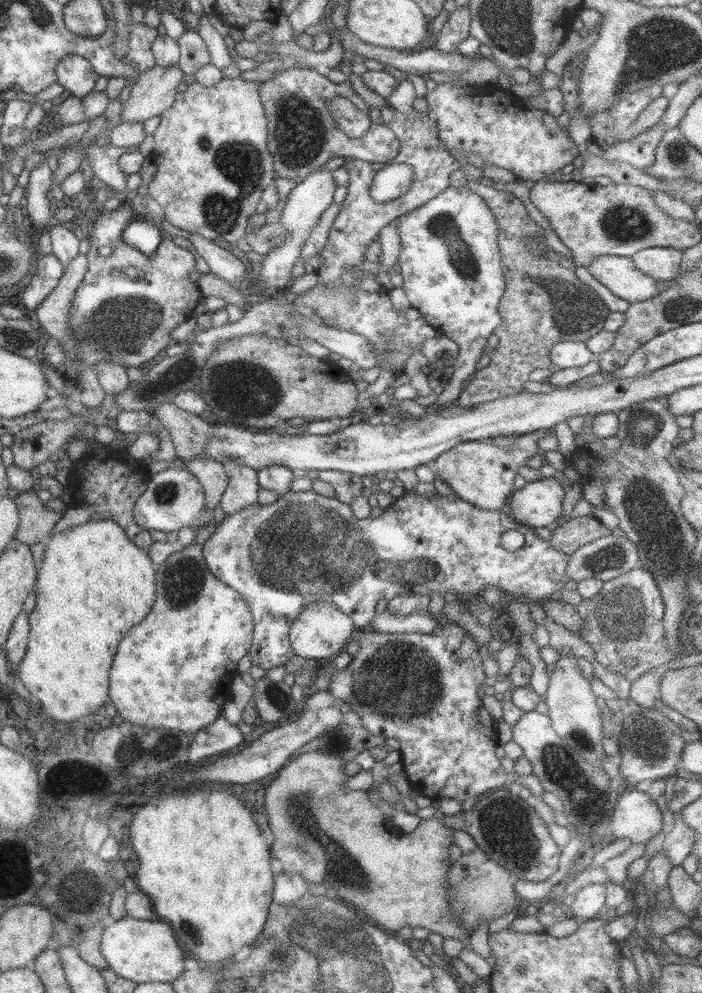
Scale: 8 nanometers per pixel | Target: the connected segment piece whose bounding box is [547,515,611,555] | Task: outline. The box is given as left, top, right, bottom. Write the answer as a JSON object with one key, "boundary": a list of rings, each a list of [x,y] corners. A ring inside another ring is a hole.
{"boundary":[[[591,515],[579,516],[579,518],[561,523],[551,532],[551,537],[547,542],[559,552],[569,555],[582,544],[605,535],[611,535],[611,530],[599,520]]]}

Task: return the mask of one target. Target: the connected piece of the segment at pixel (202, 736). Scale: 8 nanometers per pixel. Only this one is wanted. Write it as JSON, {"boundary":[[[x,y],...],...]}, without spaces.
{"boundary":[[[221,715],[207,727],[193,733],[185,752],[189,766],[196,766],[203,760],[233,750],[241,744],[242,734],[236,726],[231,726]]]}

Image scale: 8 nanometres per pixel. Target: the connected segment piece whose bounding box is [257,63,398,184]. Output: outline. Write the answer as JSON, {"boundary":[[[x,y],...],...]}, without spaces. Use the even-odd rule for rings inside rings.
{"boundary":[[[291,63],[266,74],[259,83],[257,94],[266,116],[266,147],[272,156],[275,178],[288,178],[297,184],[331,158],[356,158],[386,164],[398,154],[398,140],[382,123],[372,124],[359,138],[347,138],[335,126],[325,107],[325,102],[331,98],[345,98],[363,114],[369,115],[369,108],[351,89],[347,78],[342,83],[333,84],[326,76]]]}

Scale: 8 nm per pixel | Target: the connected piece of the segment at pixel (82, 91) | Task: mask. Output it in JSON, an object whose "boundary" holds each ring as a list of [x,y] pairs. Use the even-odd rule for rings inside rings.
{"boundary":[[[64,56],[55,65],[54,73],[57,84],[69,92],[70,96],[83,99],[94,90],[98,74],[92,66],[80,56]]]}

